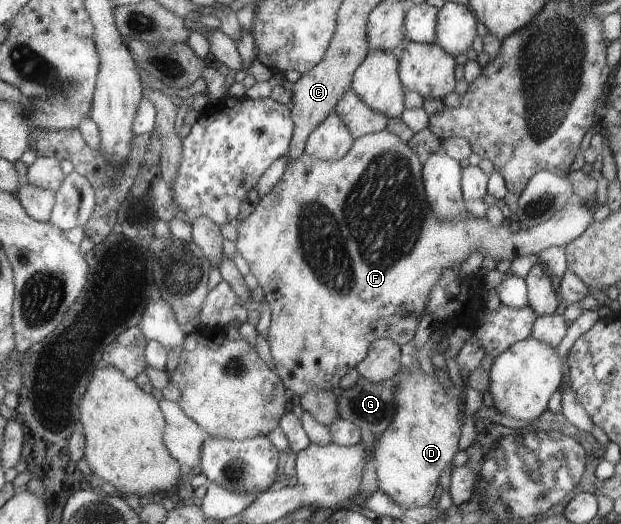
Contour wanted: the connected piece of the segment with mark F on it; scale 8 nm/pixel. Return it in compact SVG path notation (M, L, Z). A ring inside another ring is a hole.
M387 129L375 134L361 136L354 140L354 146L351 147L349 154L341 160L321 160L321 158L308 157L303 153L299 156L299 160L295 160L293 164L288 164L284 173L273 186L273 190L269 194L257 198L255 201L255 211L241 220L237 224L237 238L235 240L236 248L243 259L246 260L250 268L250 273L255 276L258 284L264 292L264 298L271 309L271 324L268 335L265 337L269 343L272 362L274 363L275 372L283 381L287 393L290 398L298 399L307 392L325 391L329 392L333 386L339 384L339 380L351 370L361 365L363 360L367 358L374 340L384 338L394 340L397 344L407 344L411 338L415 336L417 324L426 311L431 291L434 290L435 284L438 284L439 278L449 270L455 268L459 264L463 264L475 252L479 252L481 256L489 256L489 258L499 258L499 260L513 260L519 256L528 254L541 254L543 250L551 247L563 247L567 243L581 236L593 220L594 207L584 201L582 204L578 198L571 199L571 202L563 208L554 212L553 216L544 222L537 223L533 228L521 230L516 227L515 232L510 230L505 224L501 226L493 226L487 217L477 218L473 214L465 211L463 216L459 216L453 222L448 220L439 220L433 214L430 200L427 200L425 178L421 178L421 162L418 153L414 151L404 140L399 140L395 133L387 132Z

